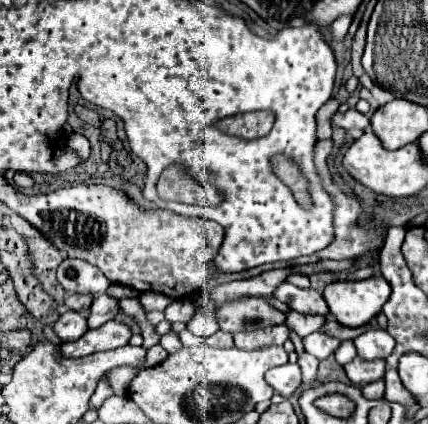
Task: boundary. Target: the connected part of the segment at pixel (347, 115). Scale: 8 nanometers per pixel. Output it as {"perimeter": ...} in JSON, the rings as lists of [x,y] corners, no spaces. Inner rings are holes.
{"perimeter":[[[349,109],[349,111],[345,111],[345,113],[335,113],[333,117],[331,117],[331,121],[343,121],[345,125],[337,125],[337,127],[351,127],[351,129],[367,129],[369,127],[369,117],[367,115],[363,115],[363,113],[359,113],[359,111],[355,111],[355,109]]]}

